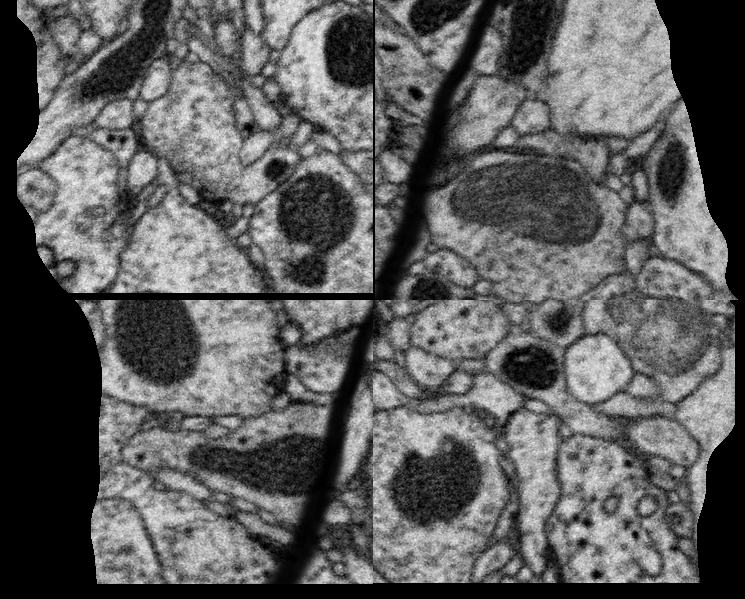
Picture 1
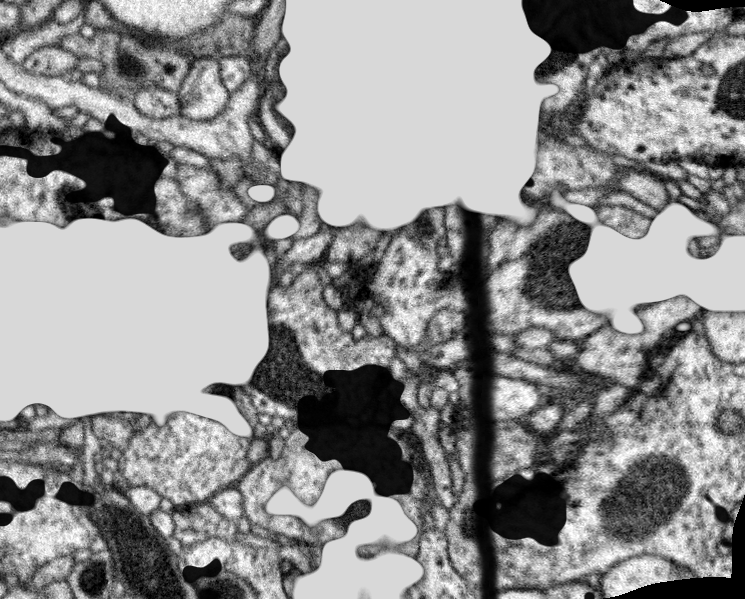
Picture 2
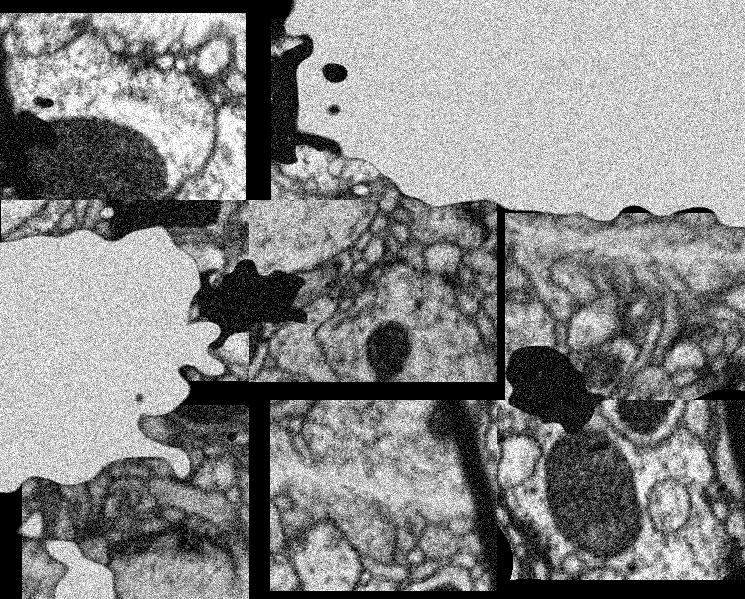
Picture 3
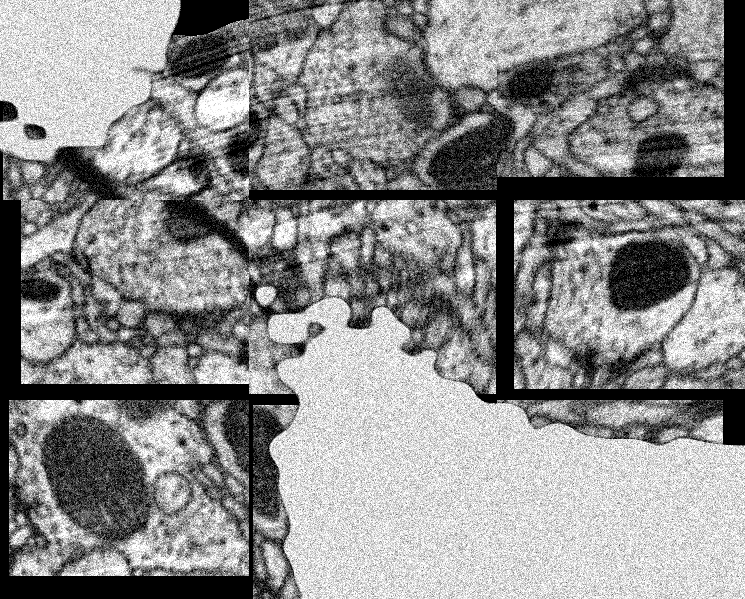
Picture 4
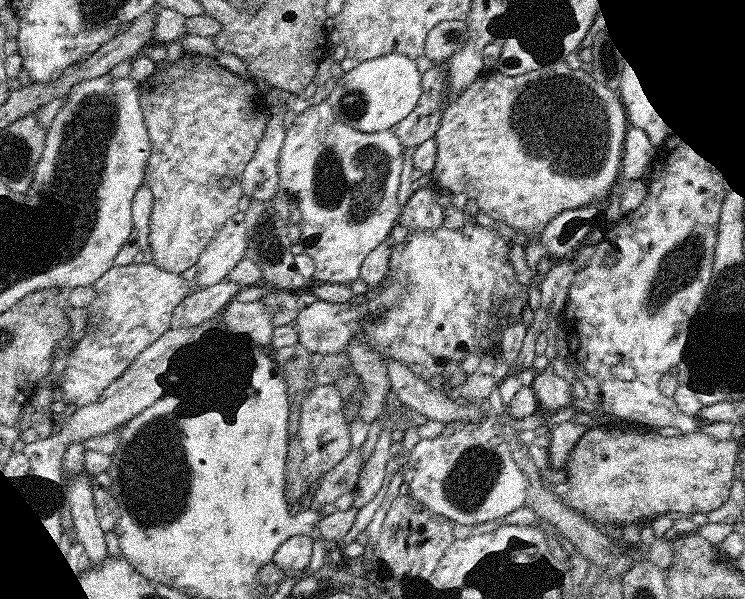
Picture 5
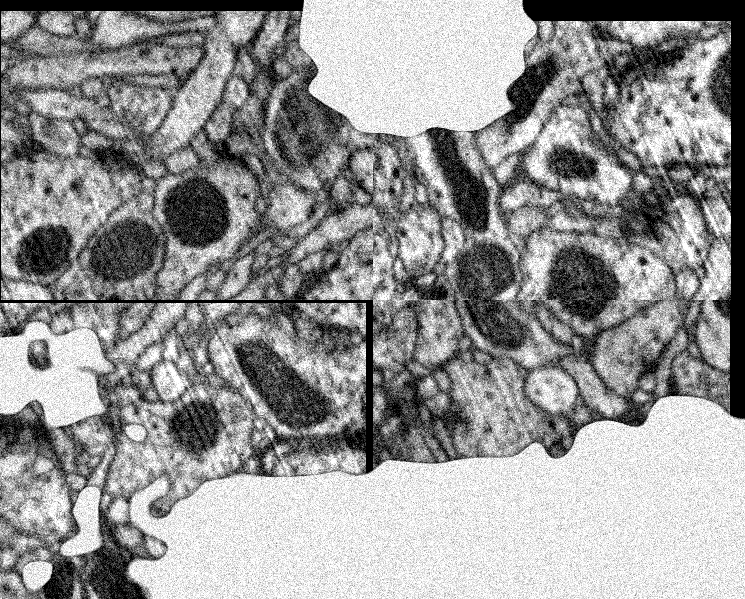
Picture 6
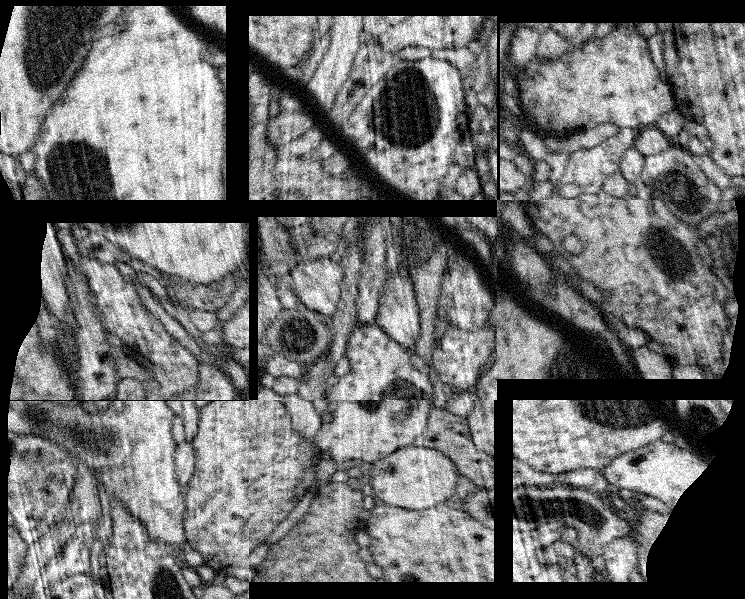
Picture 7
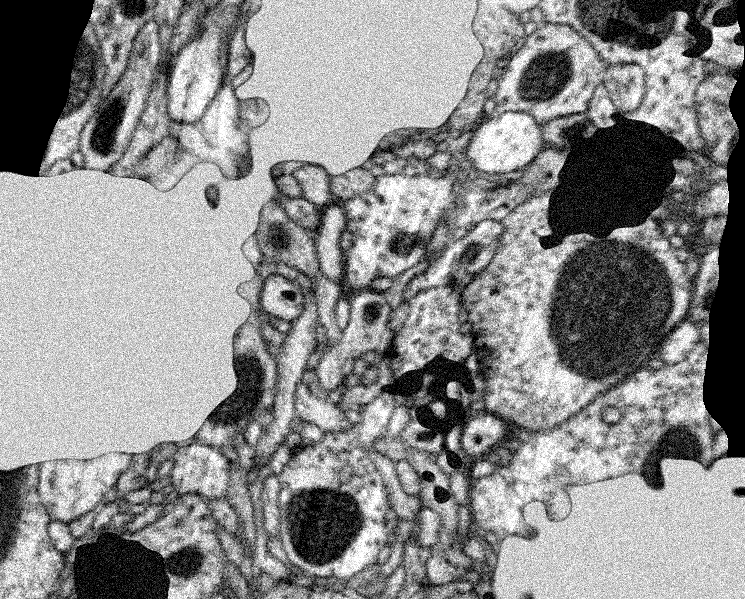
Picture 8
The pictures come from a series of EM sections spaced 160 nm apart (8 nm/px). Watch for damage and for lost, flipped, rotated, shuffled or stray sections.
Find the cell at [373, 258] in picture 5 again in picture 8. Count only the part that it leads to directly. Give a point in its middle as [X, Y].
[369, 318]

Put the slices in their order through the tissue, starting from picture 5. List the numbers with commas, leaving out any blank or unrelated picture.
5, 7, 8, 3, 4, 1, 2, 6

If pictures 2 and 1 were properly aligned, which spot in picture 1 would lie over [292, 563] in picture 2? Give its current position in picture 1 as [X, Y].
[91, 264]

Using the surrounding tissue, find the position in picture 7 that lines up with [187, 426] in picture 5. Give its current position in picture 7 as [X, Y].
[166, 244]

